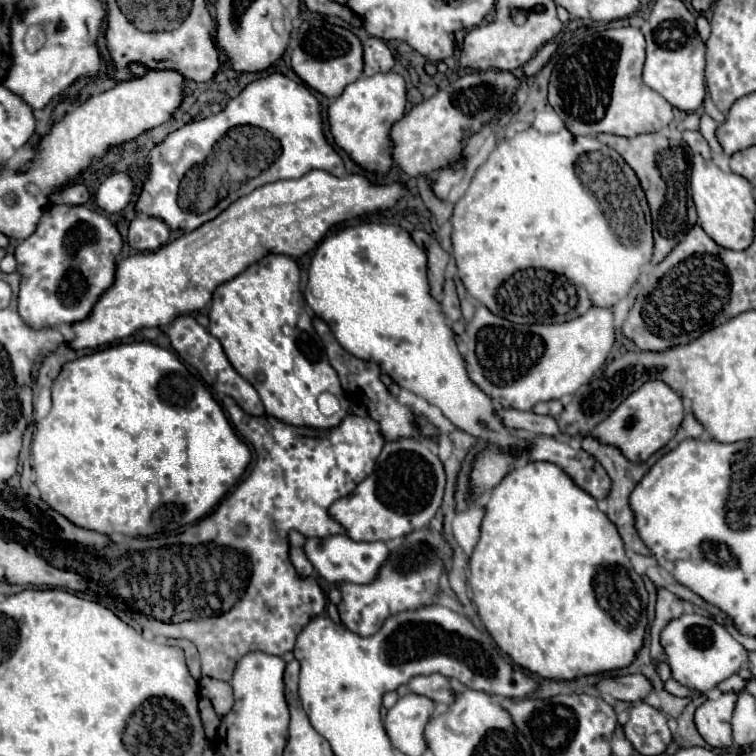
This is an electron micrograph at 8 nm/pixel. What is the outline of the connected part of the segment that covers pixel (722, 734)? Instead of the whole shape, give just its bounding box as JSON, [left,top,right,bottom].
[694,693,736,747]

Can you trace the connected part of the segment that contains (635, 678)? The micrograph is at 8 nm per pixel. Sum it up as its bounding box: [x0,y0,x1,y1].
[596,675,652,701]

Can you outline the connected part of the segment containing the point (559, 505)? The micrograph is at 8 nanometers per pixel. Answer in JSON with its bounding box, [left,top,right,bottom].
[470,461,648,679]

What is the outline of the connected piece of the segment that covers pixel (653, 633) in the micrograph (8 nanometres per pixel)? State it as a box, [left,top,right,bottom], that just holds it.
[650,587,684,663]

